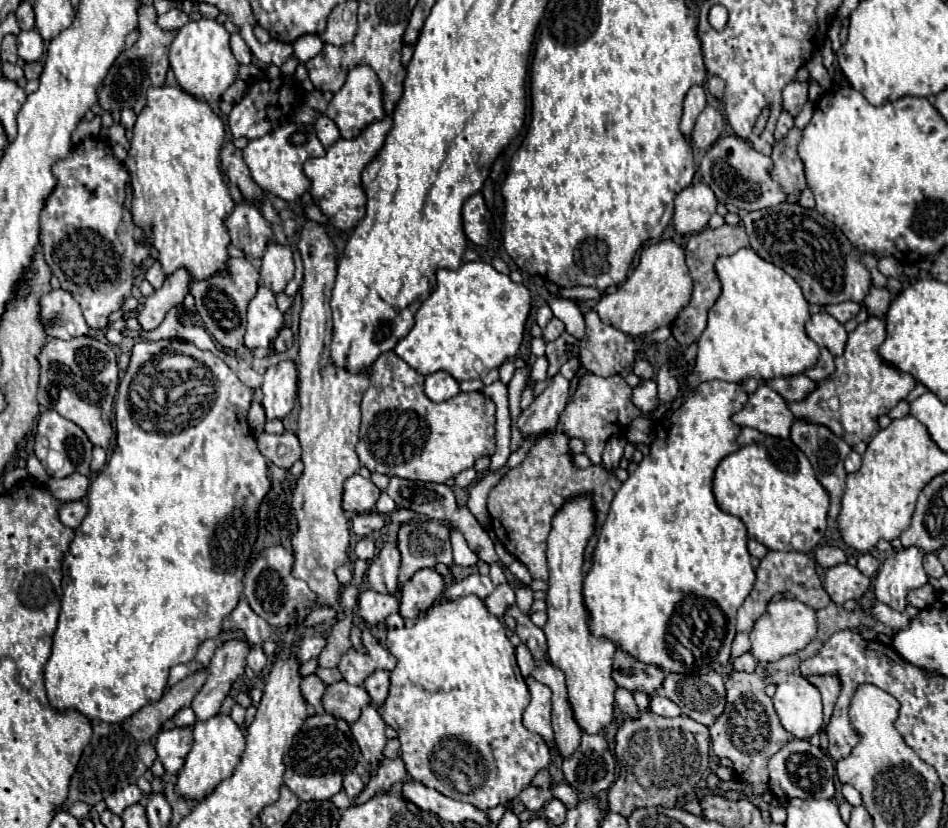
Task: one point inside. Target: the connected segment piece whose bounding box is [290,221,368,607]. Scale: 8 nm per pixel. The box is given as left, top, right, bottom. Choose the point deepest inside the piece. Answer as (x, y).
(329, 419)

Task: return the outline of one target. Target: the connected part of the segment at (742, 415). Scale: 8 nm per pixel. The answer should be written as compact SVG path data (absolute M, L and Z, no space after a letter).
M762 383L752 395L748 395L746 405L732 415L732 421L740 427L752 427L764 435L786 439L790 435L794 417L788 409L788 403Z

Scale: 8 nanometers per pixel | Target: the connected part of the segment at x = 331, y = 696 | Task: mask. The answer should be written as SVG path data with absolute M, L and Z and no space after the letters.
M346 681L328 685L322 697L324 713L332 713L332 717L340 717L348 721L348 725L352 725L358 719L360 709L368 703L370 703L368 693L362 687L350 685Z

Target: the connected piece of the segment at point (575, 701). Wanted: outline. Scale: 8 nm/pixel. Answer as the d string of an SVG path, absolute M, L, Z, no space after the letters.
M576 497L564 503L564 507L552 519L552 531L548 537L548 623L546 633L546 659L566 675L568 703L576 717L576 723L584 733L602 733L614 719L614 691L612 681L612 653L616 645L608 639L596 639L586 625L586 607L582 603L582 563L584 547L594 533L594 509L590 497Z

